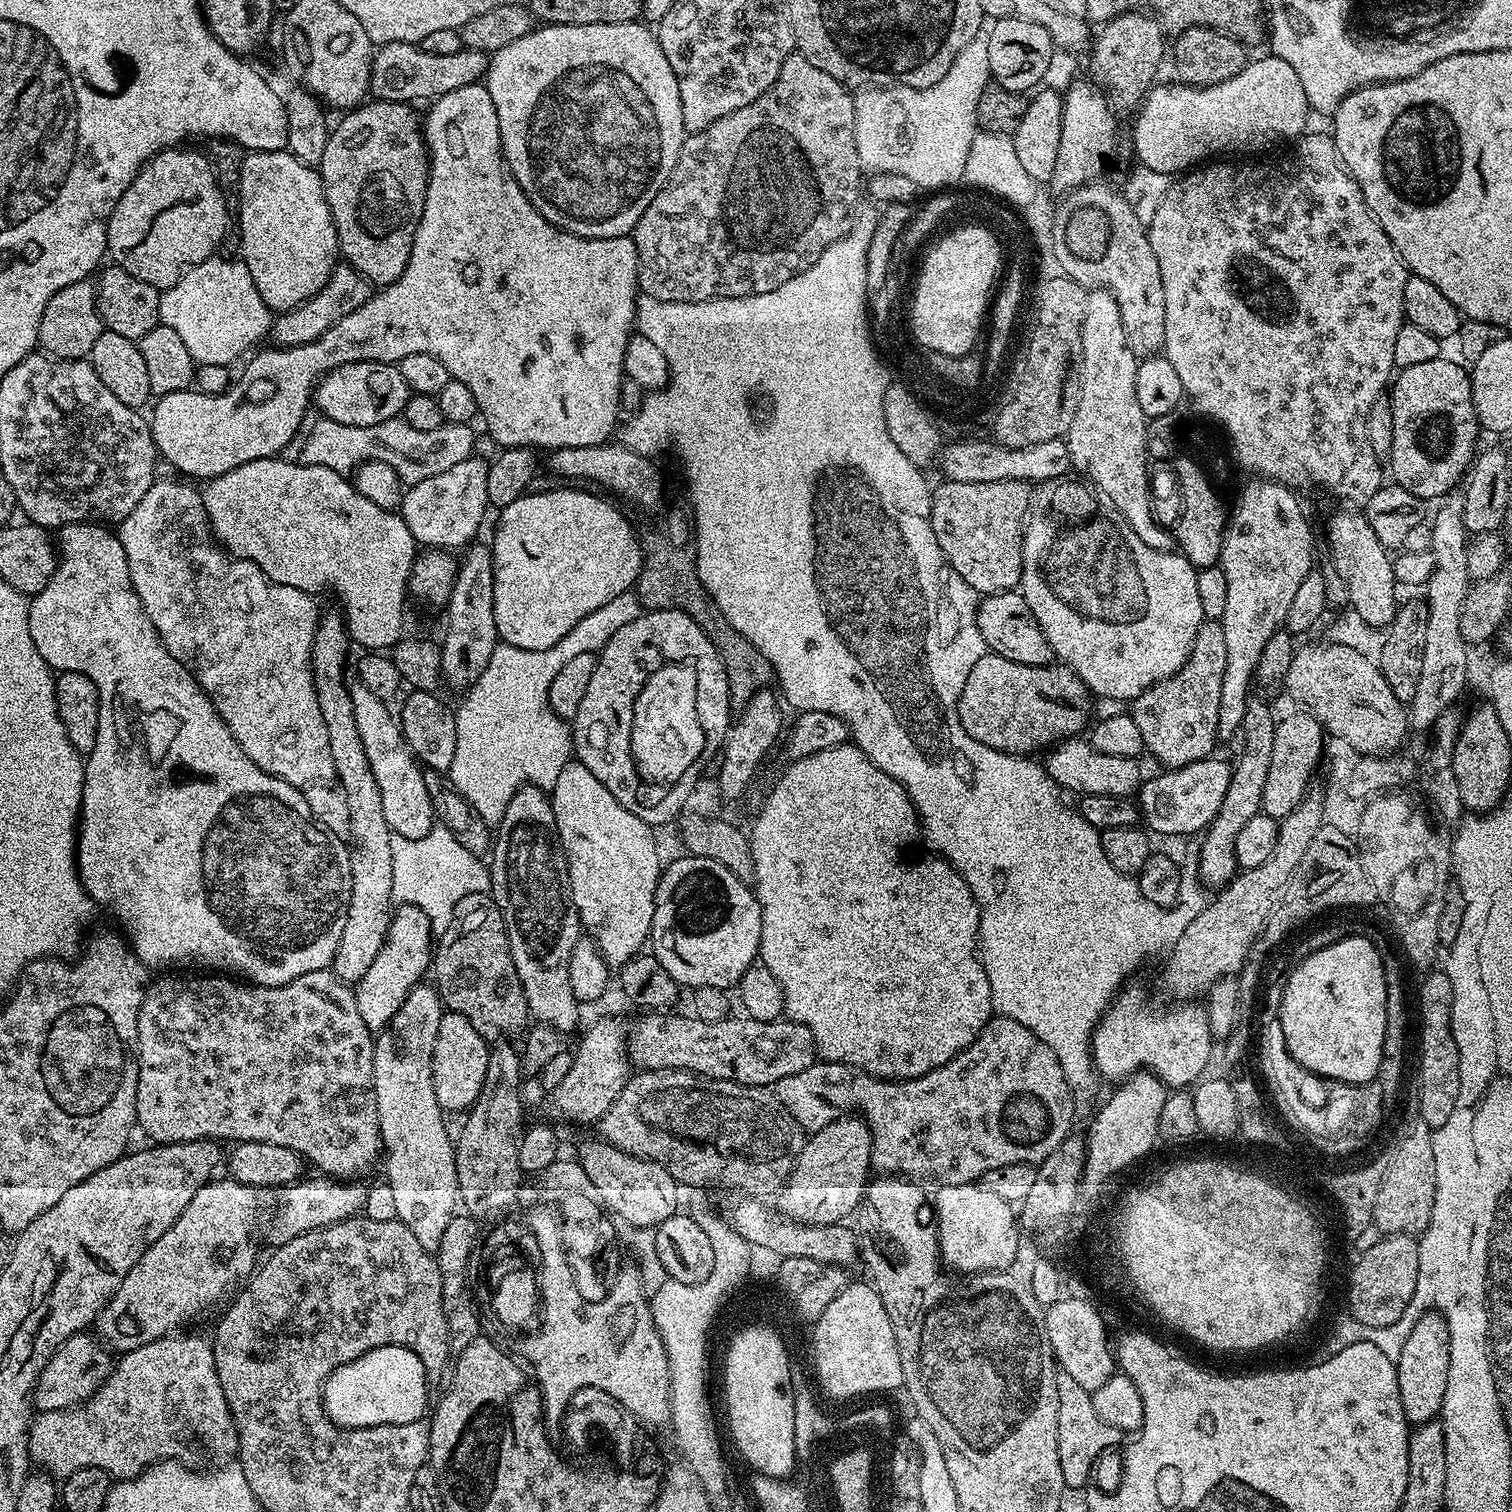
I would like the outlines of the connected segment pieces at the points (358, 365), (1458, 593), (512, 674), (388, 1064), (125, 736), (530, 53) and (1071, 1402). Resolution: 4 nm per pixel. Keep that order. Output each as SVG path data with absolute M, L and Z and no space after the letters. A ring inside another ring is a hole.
M359 360L327 372L314 389L314 404L324 411L323 419L342 422L342 426L378 426L378 422L397 419L409 395L406 378L395 363Z
M1453 490L1443 497L1432 525L1434 570L1426 585L1428 622L1426 624L1426 651L1422 654L1422 674L1418 678L1418 690L1410 701L1410 724L1413 729L1427 733L1435 728L1438 718L1453 707L1468 688L1466 678L1466 656L1469 645L1465 643L1459 619L1463 602L1470 587L1468 571L1469 533L1464 529L1464 493ZM1444 504L1444 505L1443 505ZM1469 579L1469 580L1468 580Z
M635 591L623 592L618 594L618 598L606 602L606 606L598 606L598 610L594 610L594 614L586 614L586 618L582 618L582 622L578 622L578 626L574 626L574 630L570 630L570 634L566 634L566 638L558 638L558 642L554 642L554 646L550 646L546 650L522 650L518 646L510 646L503 642L497 643L494 654L490 654L490 662L486 662L486 670L482 670L482 674L472 683L471 688L463 693L464 701L461 702L460 708L455 709L458 747L454 750L454 762L450 762L450 770L446 773L447 779L456 789L456 792L462 794L462 798L466 798L466 802L470 802L470 806L474 806L474 810L478 810L478 814L482 814L482 818L490 826L499 825L502 814L506 814L506 806L510 802L510 798L514 798L514 794L520 788L523 788L526 784L533 784L535 788L550 790L554 786L554 782L558 782L558 774L562 774L564 767L573 759L571 727L559 716L555 716L552 713L552 708L548 705L548 691L550 684L554 682L554 678L558 674L558 670L562 670L562 666L566 666L566 662L570 662L577 654L599 653L600 649L606 646L606 642L610 638L614 638L614 634L618 634L618 630L622 630L622 626L634 622L634 618L638 618L641 614L640 600Z
M421 982L414 990L410 990L398 1014L394 1014L392 1021L375 1037L372 1045L374 1098L380 1119L380 1142L386 1153L383 1157L384 1172L388 1175L385 1176L386 1182L394 1194L394 1203L398 1210L396 1219L401 1220L406 1230L411 1230L419 1244L431 1253L435 1253L442 1242L446 1226L450 1226L453 1216L457 1215L460 1191L454 1140L451 1135L448 1137L448 1128L443 1120L445 1117L432 1085L432 1059L444 1013L439 992L431 983Z
M85 522L83 524L65 524L63 528L59 529L58 536L60 536L60 542L58 540L56 569L50 580L46 582L45 589L33 595L28 605L30 638L34 638L34 646L38 646L38 654L42 654L42 658L48 663L48 667L57 673L77 671L80 674L86 674L87 678L94 682L94 686L97 687L97 693L100 696L100 725L98 726L97 741L94 742L94 748L84 761L84 785L82 786L82 802L80 803L80 819L78 821L78 835L76 837L76 869L80 871L80 881L84 891L92 899L93 905L100 907L101 904L102 907L109 908L112 911L113 918L124 927L122 932L133 954L149 970L156 970L156 968L164 968L160 970L188 970L191 969L188 968L191 964L197 964L198 967L204 968L200 970L219 970L221 973L231 974L236 978L243 978L245 981L253 984L265 984L268 988L273 988L279 984L289 984L294 978L302 978L302 974L307 972L328 968L332 963L334 954L338 950L338 942L342 938L342 926L346 926L346 910L350 902L352 879L350 878L350 858L348 857L347 843L341 837L330 834L317 822L308 805L308 797L301 789L294 787L292 784L287 784L284 780L279 780L279 778L272 776L266 770L262 770L244 753L242 746L238 746L230 726L226 726L226 722L218 714L218 710L213 706L210 697L200 688L199 682L192 677L192 673L189 672L182 662L178 662L178 658L174 658L166 650L158 630L152 625L146 610L142 606L140 595L136 592L134 582L130 582L126 550L122 550L120 537L113 529L111 532L108 528L111 527L105 526L100 522Z
M640 22L630 24L544 24L533 27L522 38L502 46L502 50L491 53L486 73L486 87L490 98L494 98L494 110L498 110L498 130L504 151L504 161L510 166L518 186L530 198L530 202L554 226L575 236L591 240L614 238L631 233L642 218L646 206L654 202L654 194L662 190L672 177L674 166L684 144L685 130L682 122L682 102L678 94L678 78L662 54L662 46L651 27Z
M1057 1371L1058 1382L1058 1462L1062 1462L1062 1478L1069 1489L1080 1488L1092 1476L1092 1463L1107 1448L1122 1440L1122 1434L1114 1426L1106 1426L1094 1410L1092 1393L1088 1392L1070 1374Z

